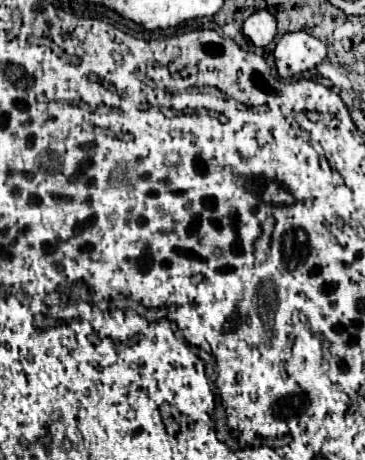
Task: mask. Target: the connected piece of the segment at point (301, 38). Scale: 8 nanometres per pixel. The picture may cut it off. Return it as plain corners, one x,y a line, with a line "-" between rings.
307,32
283,34
273,50
277,72
281,78
291,78
315,68
317,64
321,64
325,54
325,44

